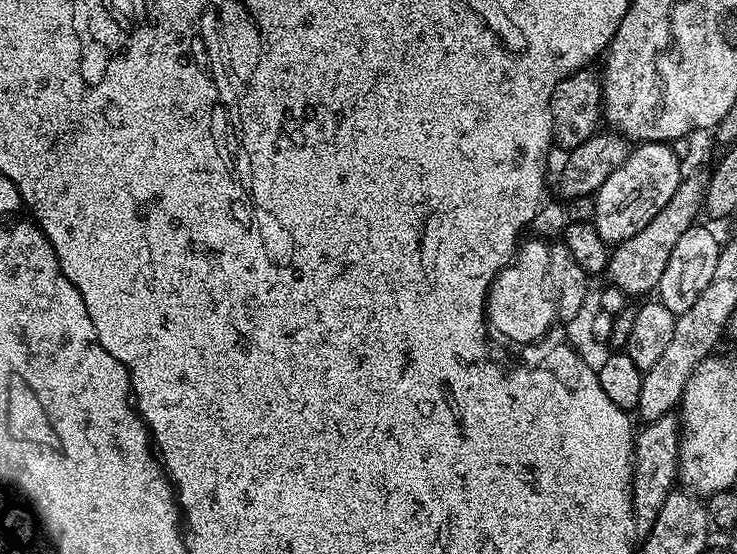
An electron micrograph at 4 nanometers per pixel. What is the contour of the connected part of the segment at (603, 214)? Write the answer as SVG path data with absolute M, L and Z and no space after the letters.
M641 143L628 153L626 162L602 182L602 186L594 195L594 218L592 225L598 234L610 246L622 243L626 238L634 238L638 230L674 198L674 190L678 190L682 173L680 173L681 157L672 149L671 143L650 144Z

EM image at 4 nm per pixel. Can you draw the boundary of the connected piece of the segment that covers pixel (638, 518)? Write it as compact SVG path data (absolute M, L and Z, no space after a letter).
M669 414L649 420L644 429L634 436L632 453L632 526L637 537L647 536L658 518L658 510L666 498L674 491L680 470L680 430L681 423L675 415Z

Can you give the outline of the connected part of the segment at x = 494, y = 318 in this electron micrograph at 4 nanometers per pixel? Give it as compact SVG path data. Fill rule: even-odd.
M532 239L517 247L512 259L500 269L488 290L488 304L492 307L496 304L496 308L487 309L489 325L495 326L496 332L510 336L516 344L532 344L543 339L560 309L560 288L556 288L556 276L552 276L552 252L556 252L563 241Z

